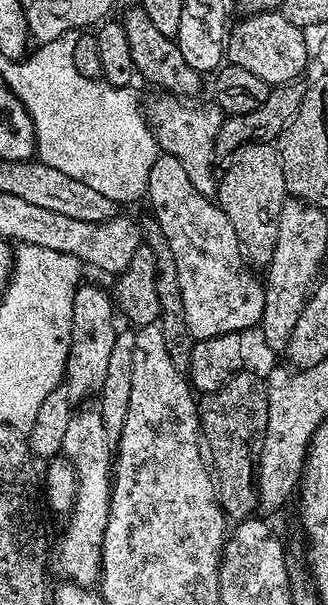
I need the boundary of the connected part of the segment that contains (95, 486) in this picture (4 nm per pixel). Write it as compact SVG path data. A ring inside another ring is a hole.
M96 406L74 410L61 450L77 474L77 496L65 520L65 532L57 543L55 563L61 570L61 579L70 583L93 585L101 578L101 550L109 516L109 494L113 492L114 456L103 429L103 417Z

